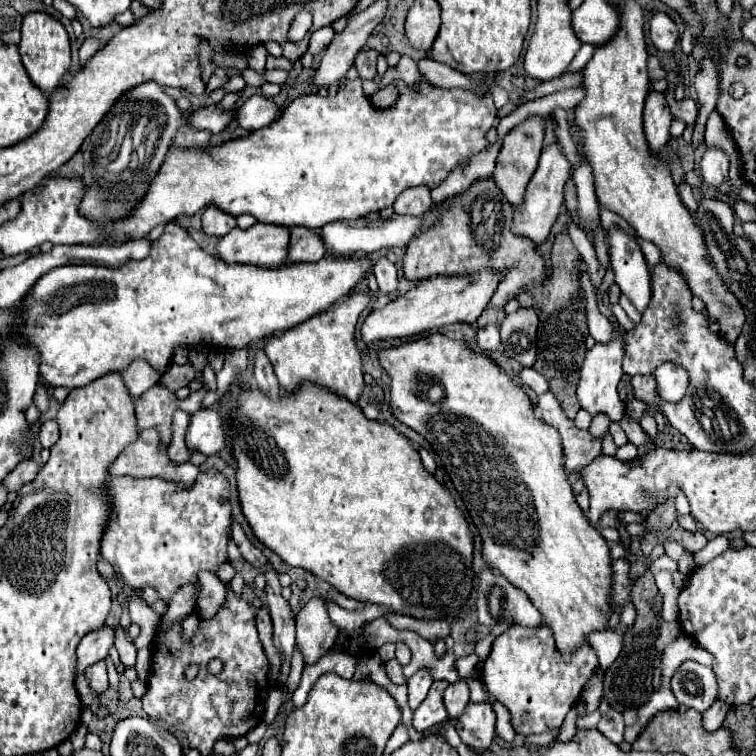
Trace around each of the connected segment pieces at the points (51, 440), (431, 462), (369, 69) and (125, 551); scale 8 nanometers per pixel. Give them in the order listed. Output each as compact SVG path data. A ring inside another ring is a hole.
M45 420L41 426L41 434L39 434L39 442L43 448L51 448L59 438L59 428L55 420Z
M419 448L419 454L426 470L432 474L435 474L437 470L436 454L431 450L427 450L427 448Z
M361 50L355 58L355 68L359 72L361 78L369 78L373 80L375 78L375 62L377 62L377 56L379 52L377 50Z
M201 470L199 482L191 486L191 490L179 490L175 482L163 482L163 478L111 478L107 482L111 498L113 498L113 514L111 526L107 526L107 534L101 540L101 556L115 568L117 576L131 588L131 590L145 590L153 588L159 598L169 606L173 594L185 586L193 584L195 594L199 596L199 572L213 572L229 562L227 546L229 546L229 532L231 532L231 492L229 480L213 470Z

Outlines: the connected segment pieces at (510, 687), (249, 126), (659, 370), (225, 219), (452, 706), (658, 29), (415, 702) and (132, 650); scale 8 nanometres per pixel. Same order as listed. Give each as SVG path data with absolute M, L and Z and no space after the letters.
M513 626L495 638L489 656L483 660L481 680L485 690L509 710L515 732L519 736L529 736L561 728L563 718L579 700L581 690L595 668L597 656L591 644L579 648L567 664L555 648L553 634L547 626L537 630Z
M253 94L239 106L237 122L243 130L255 132L255 130L271 124L273 120L277 120L279 114L281 114L281 110L271 100L267 100L261 94Z
M663 362L655 368L655 378L657 378L657 388L663 400L667 402L679 402L683 394L687 392L687 382L689 374L673 362Z
M217 206L205 208L203 212L203 232L205 234L221 238L223 234L231 232L235 226L237 226L237 220L231 214L221 212Z
M465 682L449 684L449 688L443 694L443 700L445 700L445 708L447 708L449 718L457 720L463 714L463 710L467 708L467 704L469 704L469 688L467 688L467 684Z
M659 12L651 20L651 42L661 52L671 52L679 44L679 28L671 16Z
M419 670L417 674L413 674L409 678L407 688L409 688L409 706L411 706L411 710L417 710L417 706L425 700L431 684L433 684L433 678L425 670Z
M117 626L117 638L115 638L115 648L119 652L121 664L123 666L135 666L135 658L137 658L137 648L133 642L129 642L125 638L125 632L121 626Z

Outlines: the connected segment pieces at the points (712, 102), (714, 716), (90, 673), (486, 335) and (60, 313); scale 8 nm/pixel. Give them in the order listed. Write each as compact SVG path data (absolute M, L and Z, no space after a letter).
M702 59L699 64L699 70L695 74L695 92L699 98L699 124L695 126L695 134L693 134L693 148L699 148L699 144L703 142L703 132L705 132L705 120L709 118L709 114L715 110L717 106L717 96L719 96L719 88L717 88L717 72L716 65L712 59Z
M717 700L715 706L711 706L711 710L707 710L703 714L703 726L707 730L717 730L723 726L723 720L727 716L727 712L731 710L731 704L729 702L723 702L723 700Z
M103 660L91 664L83 674L85 674L85 678L87 678L87 682L89 682L89 686L91 686L93 690L97 690L97 692L105 692L105 690L109 688L107 666L105 666Z
M487 324L483 330L477 334L477 346L481 348L483 354L493 354L501 342L499 342L499 330L495 324Z
M167 224L165 226L165 232L161 238L155 240L153 248L151 248L151 254L145 258L145 260L139 260L139 262L127 262L127 266L121 266L121 268L107 268L107 266L91 266L91 264L83 264L83 266L61 266L61 268L55 268L51 270L49 274L41 276L37 280L37 284L31 288L31 292L23 298L21 302L21 308L23 308L23 316L21 316L21 322L17 324L19 326L19 332L25 340L29 342L35 342L35 346L39 348L41 352L41 378L45 384L49 386L67 386L67 388L77 388L77 386L85 386L97 378L101 378L103 374L111 374L111 372L123 372L129 368L131 362L135 362L137 358L139 360L145 360L151 368L159 370L161 374L169 368L171 364L171 358L173 358L173 352L175 348L179 346L195 346L195 344L203 344L205 348L247 348L255 342L261 342L265 338L269 338L271 334L277 334L277 332L285 332L305 320L309 320L311 316L319 314L319 312L325 312L331 304L339 302L341 298L349 296L351 290L369 276L371 272L371 266L373 266L373 260L369 258L333 258L333 256L325 256L321 258L319 262L299 262L299 264L281 264L277 268L259 268L259 266L241 266L241 264L235 264L235 266L227 266L223 264L221 260L217 262L215 256L203 252L195 240L177 224Z

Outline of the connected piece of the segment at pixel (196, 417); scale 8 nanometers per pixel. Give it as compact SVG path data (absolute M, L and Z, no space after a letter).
M199 410L191 416L191 426L187 428L187 446L189 450L203 452L213 456L221 452L227 444L225 432L227 418L217 410Z

